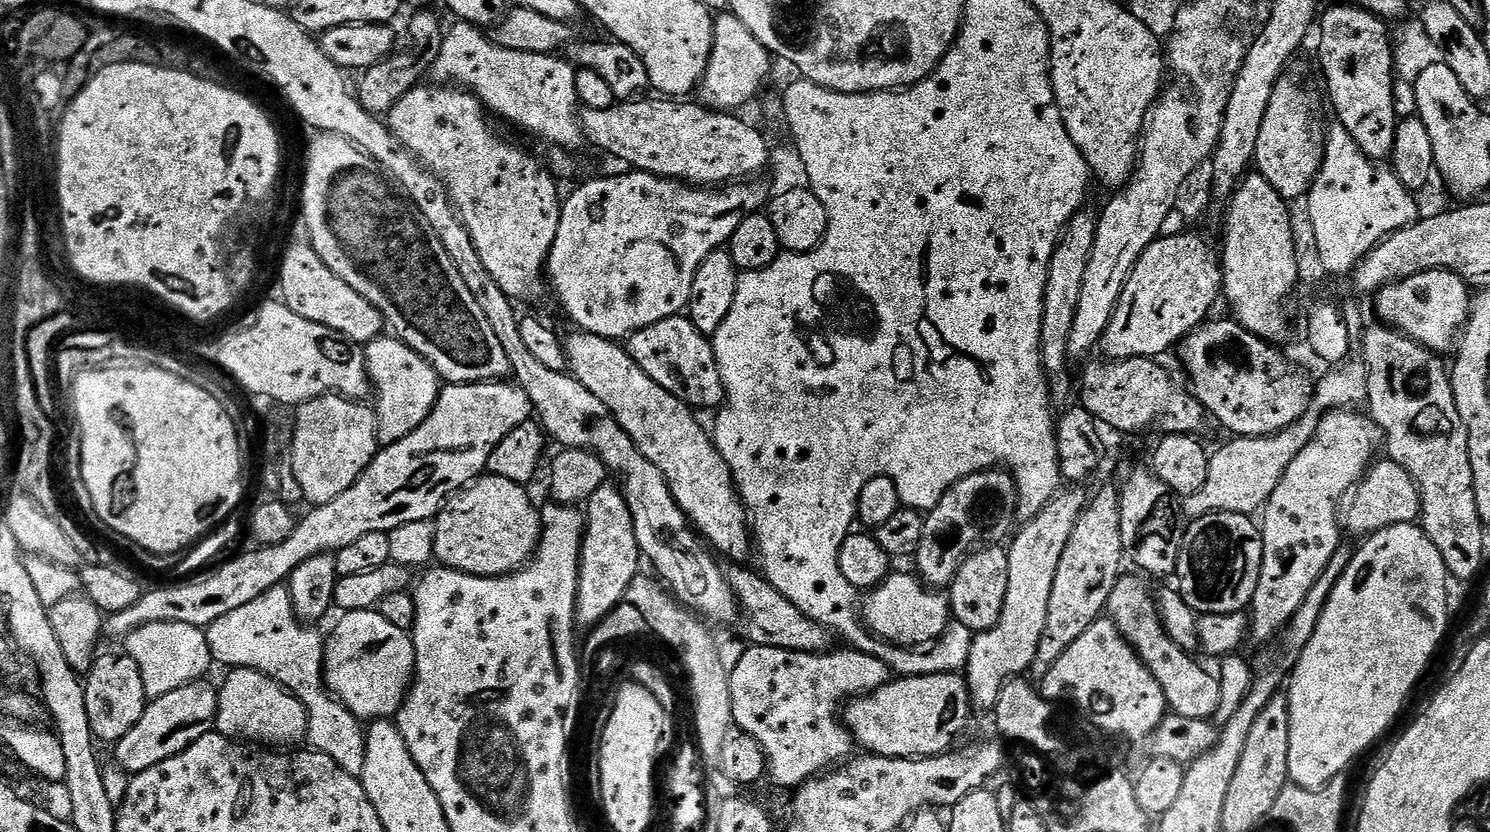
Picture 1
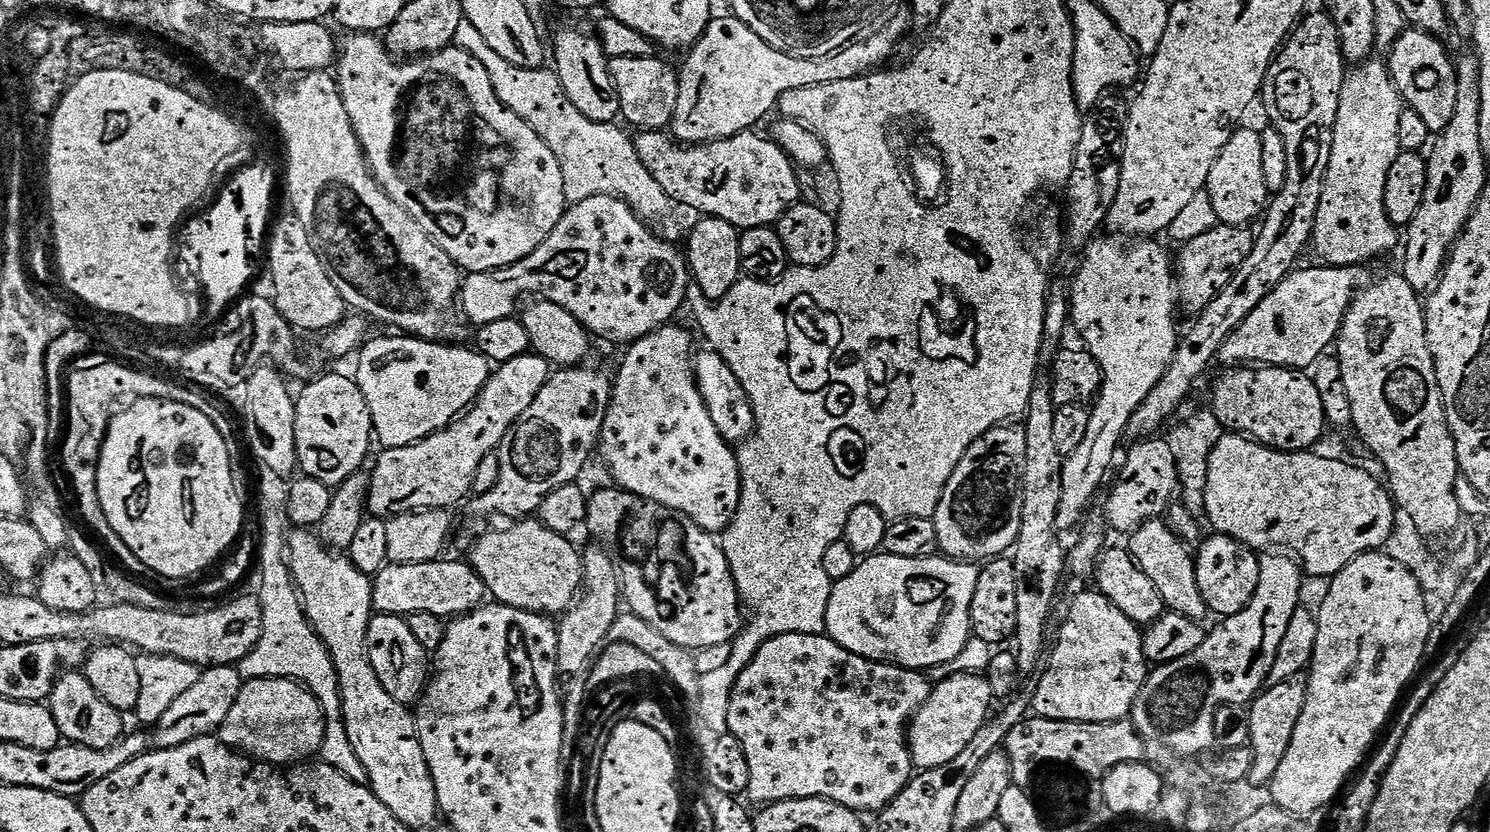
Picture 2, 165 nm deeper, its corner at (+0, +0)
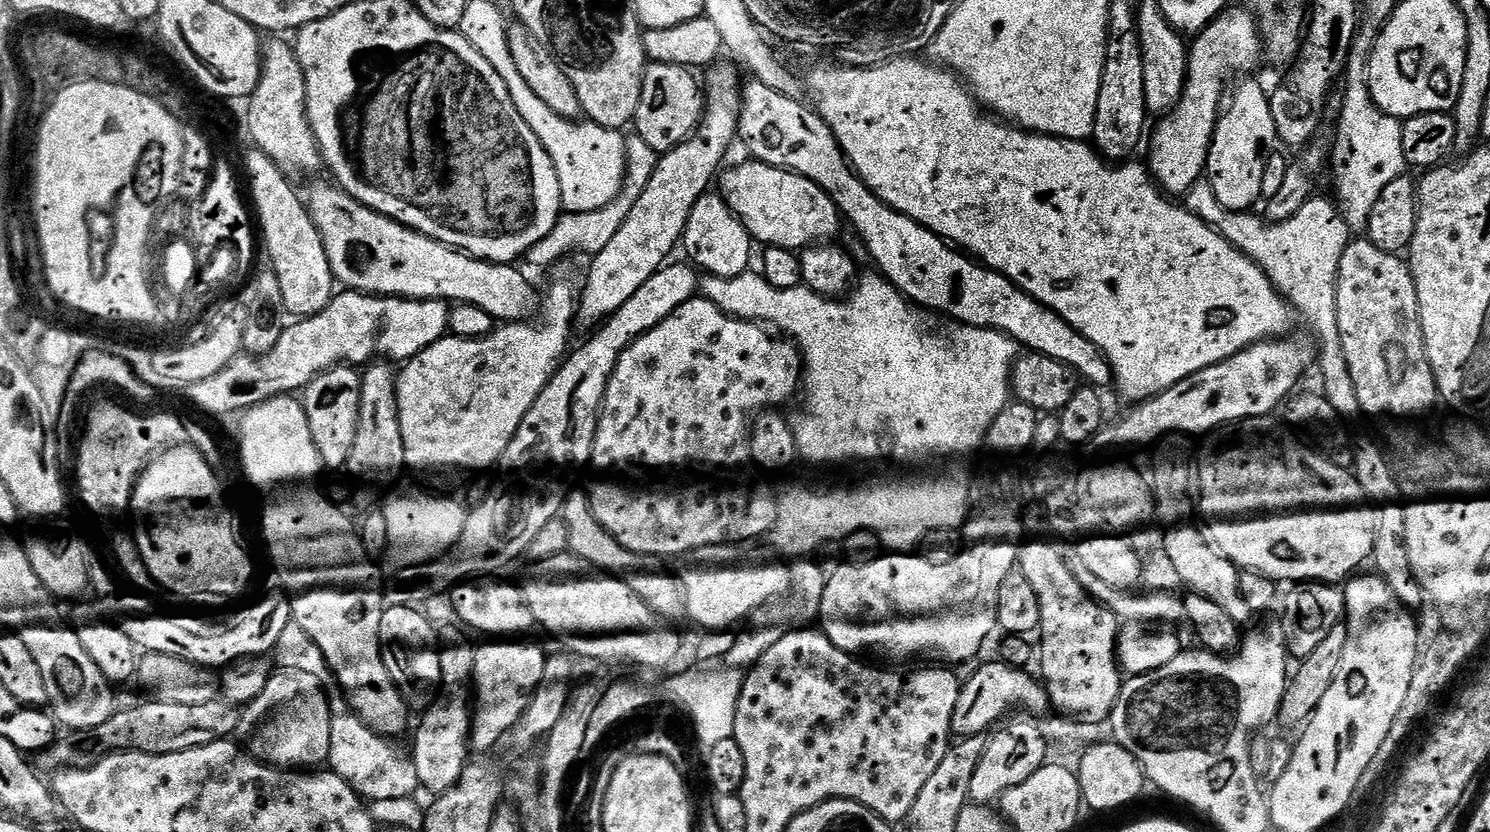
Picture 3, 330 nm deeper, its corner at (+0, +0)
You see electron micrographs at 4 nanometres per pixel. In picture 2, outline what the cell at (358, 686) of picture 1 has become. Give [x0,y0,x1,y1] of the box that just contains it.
[368,615,430,706]

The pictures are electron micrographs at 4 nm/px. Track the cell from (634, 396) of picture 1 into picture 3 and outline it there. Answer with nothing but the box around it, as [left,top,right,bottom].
[306,182,538,322]

